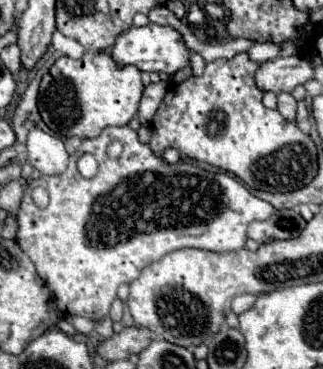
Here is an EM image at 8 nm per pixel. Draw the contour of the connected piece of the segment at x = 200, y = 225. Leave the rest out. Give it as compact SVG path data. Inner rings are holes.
M108 126L102 130L102 134L98 138L92 138L92 140L84 140L82 146L76 148L76 152L70 156L70 162L68 162L68 168L66 172L58 174L58 176L42 176L40 180L34 180L28 184L26 192L24 192L24 200L22 200L22 206L20 206L20 212L18 212L18 244L20 248L30 256L30 260L34 262L36 266L36 272L40 274L40 278L46 282L46 286L52 290L54 298L56 298L56 304L58 308L64 312L64 314L76 314L76 316L84 316L88 320L102 320L108 316L110 312L110 306L112 302L116 300L116 290L120 284L130 284L134 282L140 272L152 264L152 262L158 262L162 256L160 256L160 238L156 238L156 234L180 234L180 238L188 238L188 248L200 248L200 250L210 250L210 252L218 252L218 254L224 254L224 252L232 252L232 250L240 250L246 242L246 224L250 224L252 220L266 220L270 218L272 214L276 212L276 208L256 196L252 196L236 178L232 178L230 174L226 172L220 172L220 174L212 174L212 172L206 172L198 166L192 166L190 162L178 162L178 164L166 164L160 156L156 156L148 144L142 144L138 140L138 134L128 128L128 126ZM112 140L120 140L122 146L124 146L124 152L118 160L112 160L106 156L106 146L112 142ZM84 152L90 152L96 156L98 160L98 174L90 180L82 178L80 172L76 170L76 160L84 154ZM36 186L44 186L48 192L50 192L50 202L46 208L38 208L34 202L32 202L32 190Z

